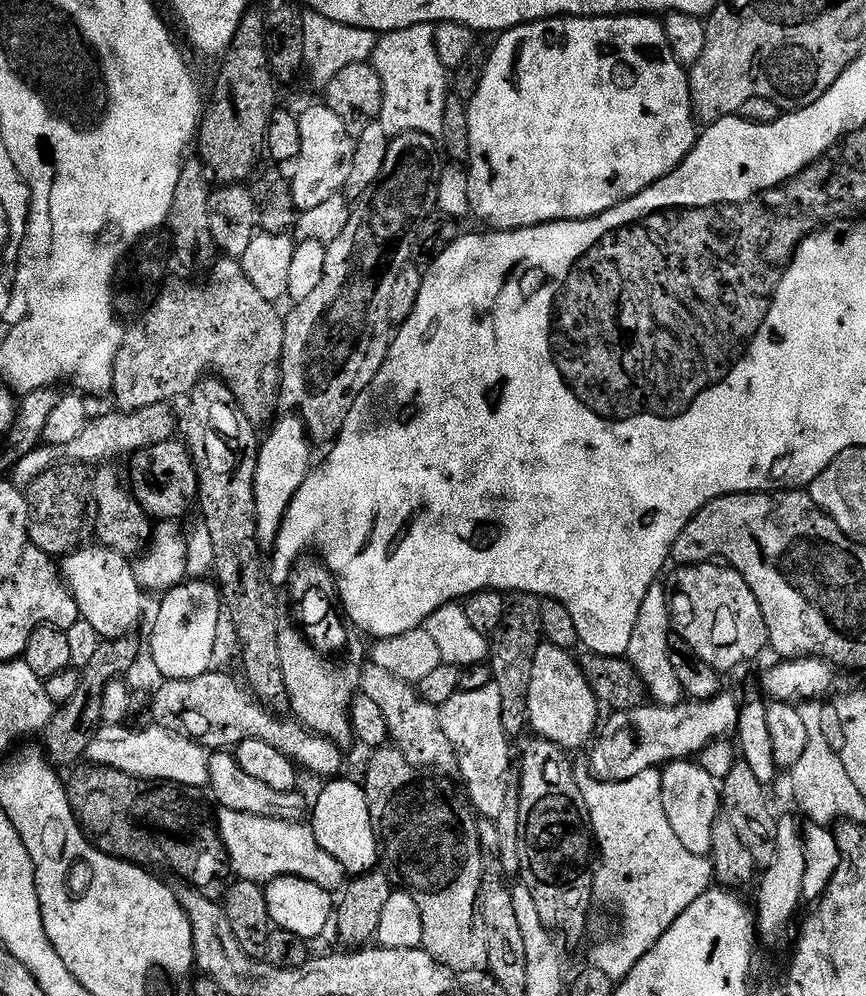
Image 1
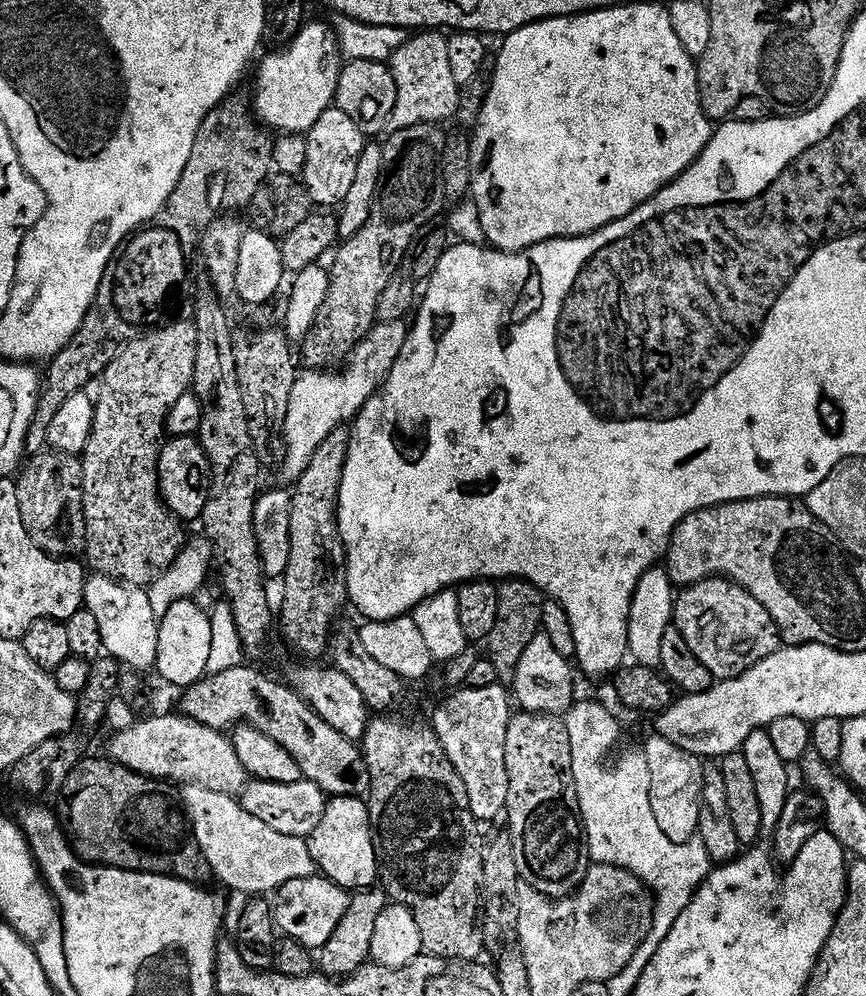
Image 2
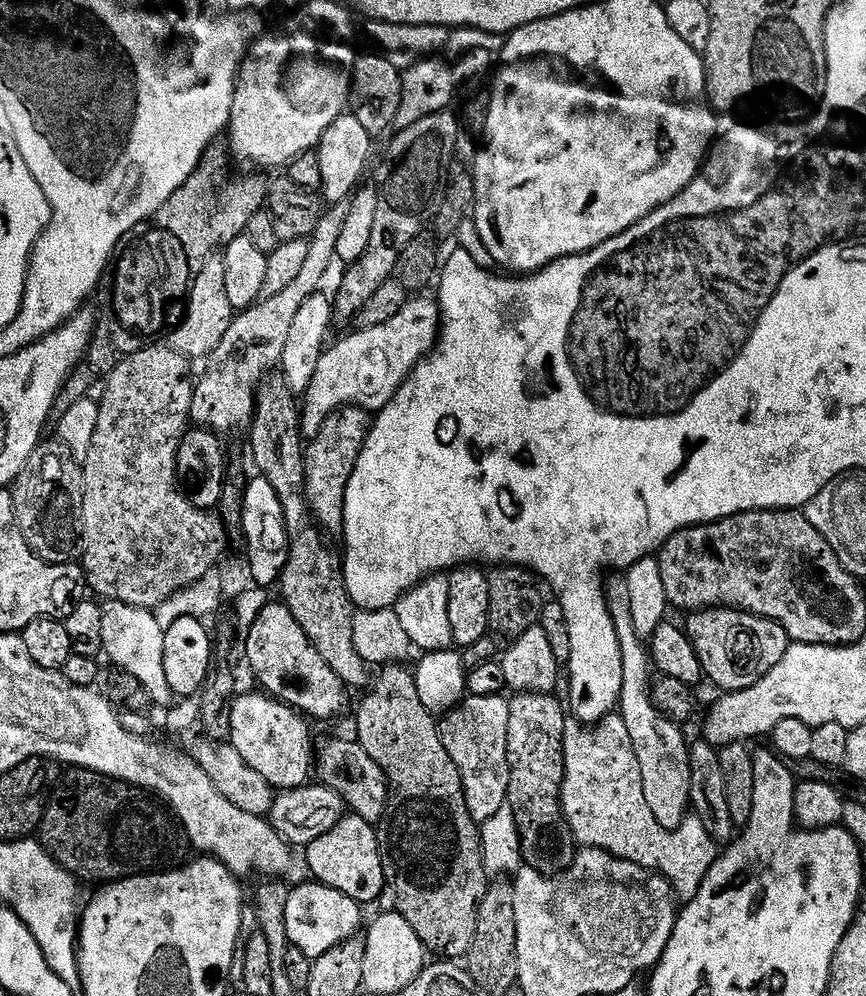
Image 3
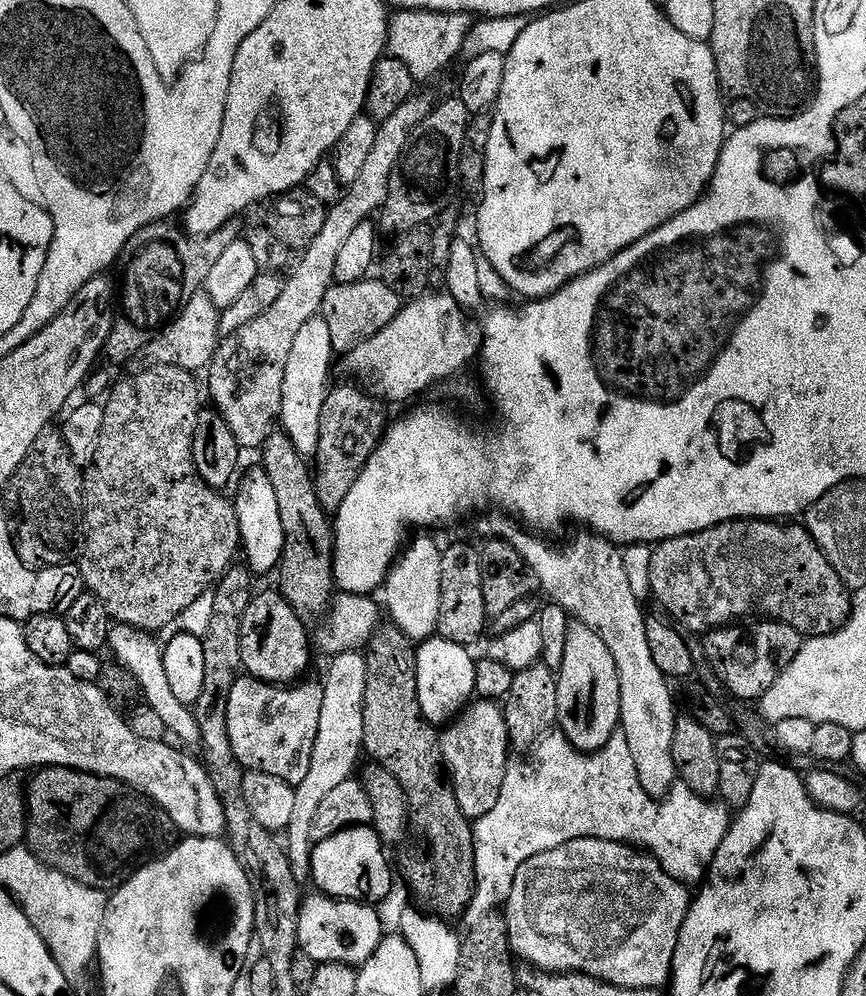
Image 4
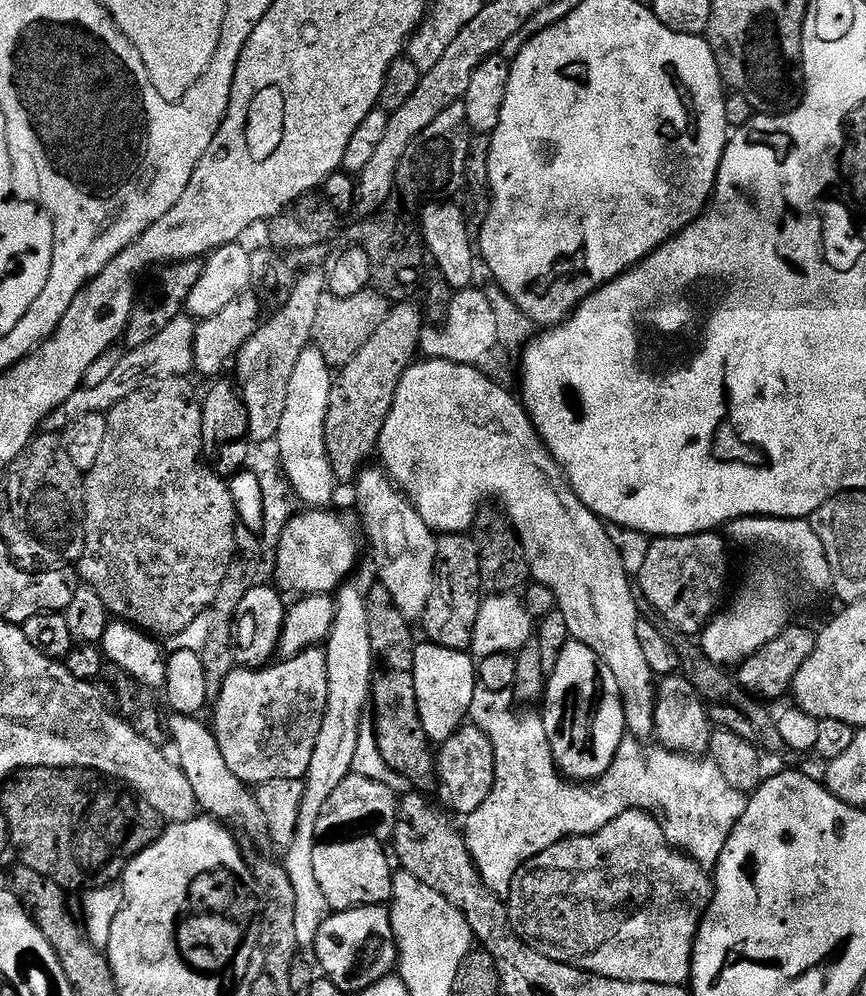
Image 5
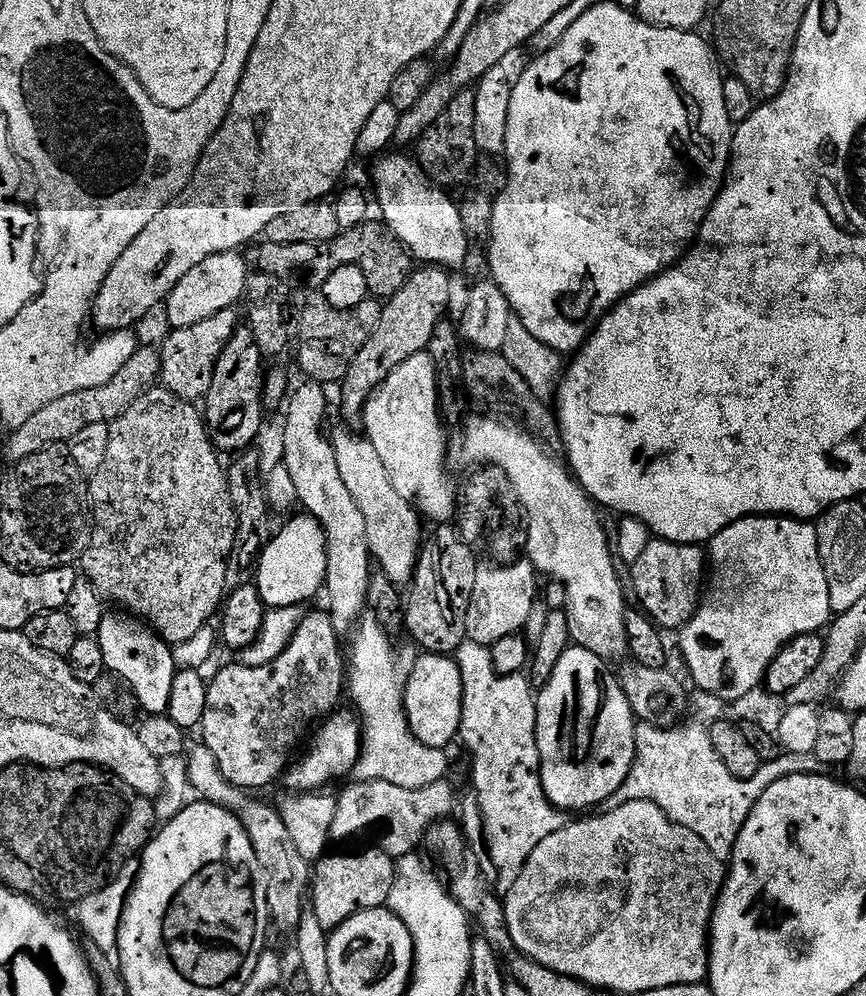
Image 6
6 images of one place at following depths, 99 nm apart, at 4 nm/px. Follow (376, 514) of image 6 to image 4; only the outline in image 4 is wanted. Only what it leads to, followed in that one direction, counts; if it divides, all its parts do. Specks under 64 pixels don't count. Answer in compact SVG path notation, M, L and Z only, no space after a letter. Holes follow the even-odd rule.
M431 535L417 536L420 537L416 541L413 539L388 569L388 577L384 579L382 585L382 593L384 592L382 604L387 615L388 612L392 615L389 616L391 623L400 628L402 634L406 634L413 642L423 642L437 635L438 610L442 602L442 562L440 561L442 548L428 537Z

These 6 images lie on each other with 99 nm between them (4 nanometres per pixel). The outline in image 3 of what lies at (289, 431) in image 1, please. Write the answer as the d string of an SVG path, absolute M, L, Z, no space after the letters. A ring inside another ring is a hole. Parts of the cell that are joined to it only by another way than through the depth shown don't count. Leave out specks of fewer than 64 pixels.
M413 297L382 326L357 329L334 346L329 345L302 396L301 433L308 438L316 436L322 422L340 407L364 408L370 414L384 409L413 369L435 348L439 326L439 303Z

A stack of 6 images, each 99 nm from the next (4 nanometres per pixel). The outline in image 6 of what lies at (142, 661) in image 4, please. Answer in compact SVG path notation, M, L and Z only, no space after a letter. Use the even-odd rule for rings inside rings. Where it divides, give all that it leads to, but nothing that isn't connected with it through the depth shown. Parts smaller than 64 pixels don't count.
M203 742L189 747L186 752L188 762L188 780L192 783L192 792L201 801L217 804L227 812L233 812L242 822L250 842L254 846L254 854L264 871L264 881L268 883L268 914L273 925L276 924L288 934L295 933L306 911L306 901L310 896L310 862L298 854L298 846L290 838L284 819L275 807L263 804L260 800L251 800L249 793L235 786L218 770L218 762L214 754Z

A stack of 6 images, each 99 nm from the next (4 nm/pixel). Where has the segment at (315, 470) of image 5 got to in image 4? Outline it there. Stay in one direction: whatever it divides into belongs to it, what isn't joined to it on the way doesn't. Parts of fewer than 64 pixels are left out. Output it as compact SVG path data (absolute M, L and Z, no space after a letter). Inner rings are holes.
M317 314L306 322L294 337L290 358L286 358L286 378L282 378L282 406L278 424L303 458L312 458L316 455L322 406L330 391L328 375L332 372L332 359L334 353L330 342L330 328L326 326L323 315Z

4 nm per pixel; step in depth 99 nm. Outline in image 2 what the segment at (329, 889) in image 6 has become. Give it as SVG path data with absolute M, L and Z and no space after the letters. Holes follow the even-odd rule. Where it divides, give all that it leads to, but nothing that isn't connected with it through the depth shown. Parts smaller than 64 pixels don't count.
M334 796L331 797L322 814L322 822L307 837L310 858L316 860L317 869L325 880L332 880L338 887L345 890L368 890L378 880L378 865L376 863L376 847L372 841L372 823L368 813L368 805L358 796Z

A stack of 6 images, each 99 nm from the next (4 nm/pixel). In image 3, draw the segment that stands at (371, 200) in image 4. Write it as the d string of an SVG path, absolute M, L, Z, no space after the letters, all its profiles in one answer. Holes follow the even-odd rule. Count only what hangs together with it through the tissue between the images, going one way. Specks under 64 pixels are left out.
M347 203L331 205L321 215L316 231L310 237L306 262L298 278L294 278L294 282L290 282L290 286L286 286L280 293L258 299L251 308L243 309L233 319L221 344L207 361L208 373L201 380L197 379L192 389L190 420L195 427L207 428L209 432L217 434L236 432L239 428L251 429L252 418L256 415L256 391L260 383L279 365L282 350L286 350L290 325L298 315L302 302L321 291L320 283L328 267L336 260L338 234L342 234L347 213Z

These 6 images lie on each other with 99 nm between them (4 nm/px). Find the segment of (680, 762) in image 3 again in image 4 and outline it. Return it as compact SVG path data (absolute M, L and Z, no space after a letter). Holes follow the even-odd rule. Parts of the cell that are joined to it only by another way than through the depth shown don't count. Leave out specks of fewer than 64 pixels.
M496 515L500 516L484 516L477 522L476 532L484 536L480 538L495 538L512 544L514 550L522 554L539 587L540 584L544 587L547 599L562 606L573 621L594 629L606 644L606 650L610 650L620 683L620 728L626 734L626 742L630 742L638 782L648 796L667 797L678 782L671 749L678 711L672 701L673 685L669 677L658 670L650 655L650 642L646 642L646 615L640 609L642 602L630 590L623 551L591 530L577 531L580 533L569 544L559 548L556 544L547 544L543 535L518 526L511 515Z

